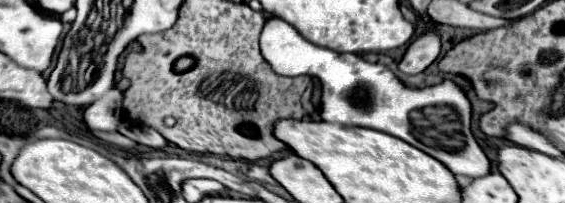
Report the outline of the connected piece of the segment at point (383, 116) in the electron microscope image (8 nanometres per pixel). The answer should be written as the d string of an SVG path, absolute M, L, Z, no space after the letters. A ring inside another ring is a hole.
M267 19L261 33L261 53L267 63L279 75L305 73L319 77L323 83L323 109L321 119L339 125L369 127L375 131L389 133L419 147L427 155L439 159L451 173L467 177L485 177L489 173L489 159L477 145L471 133L471 103L451 79L425 89L409 89L401 81L394 80L396 75L383 63L369 63L359 54L337 53L325 47L317 47L307 41L293 25L283 19ZM459 127L463 135L463 147L455 149L451 131Z

